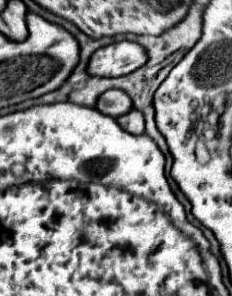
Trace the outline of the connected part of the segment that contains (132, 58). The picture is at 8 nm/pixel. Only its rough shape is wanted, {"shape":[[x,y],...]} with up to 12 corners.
{"shape":[[123,40],[99,48],[87,74],[125,76],[147,62],[145,48]]}

